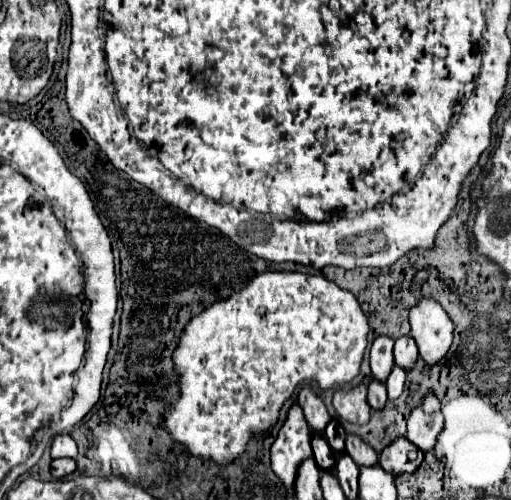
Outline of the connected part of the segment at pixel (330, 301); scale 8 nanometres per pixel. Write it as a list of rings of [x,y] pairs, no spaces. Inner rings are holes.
[[[263,272],[255,276],[241,292],[213,302],[185,326],[173,354],[181,396],[165,412],[171,438],[185,444],[191,454],[209,458],[215,464],[233,462],[245,452],[255,432],[269,432],[297,384],[317,382],[319,388],[331,388],[333,384],[353,380],[367,348],[367,332],[367,316],[357,298],[319,274]]]

